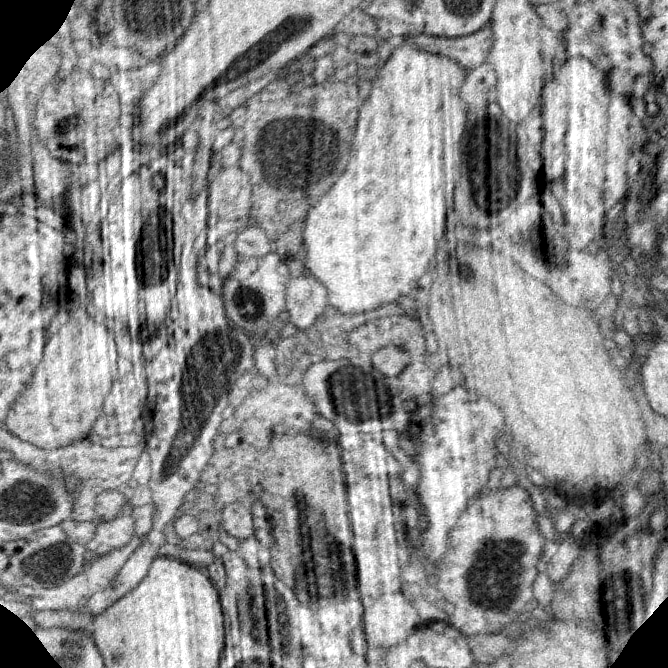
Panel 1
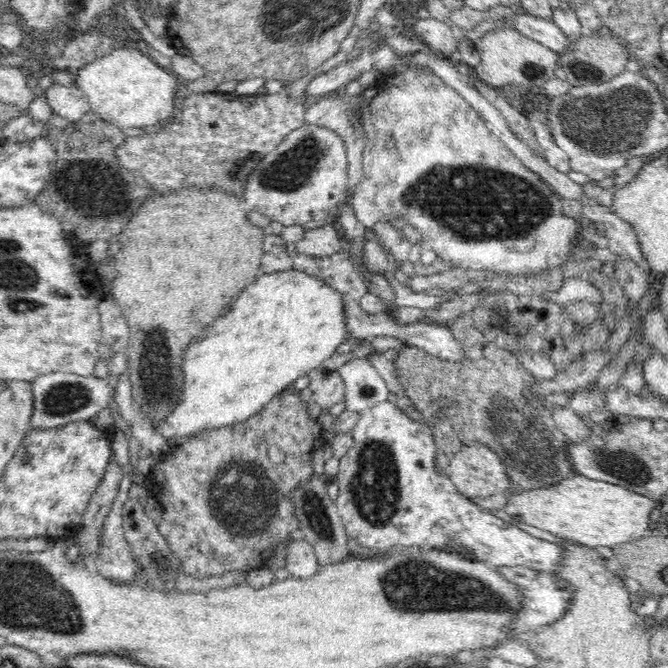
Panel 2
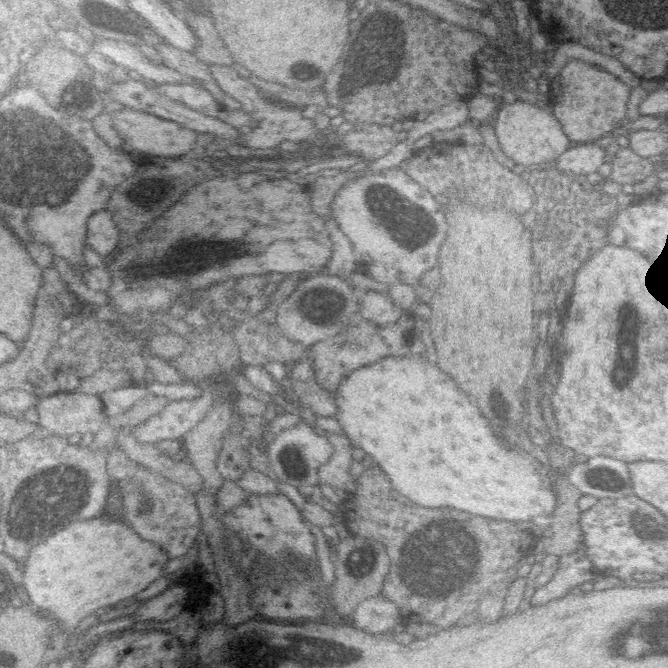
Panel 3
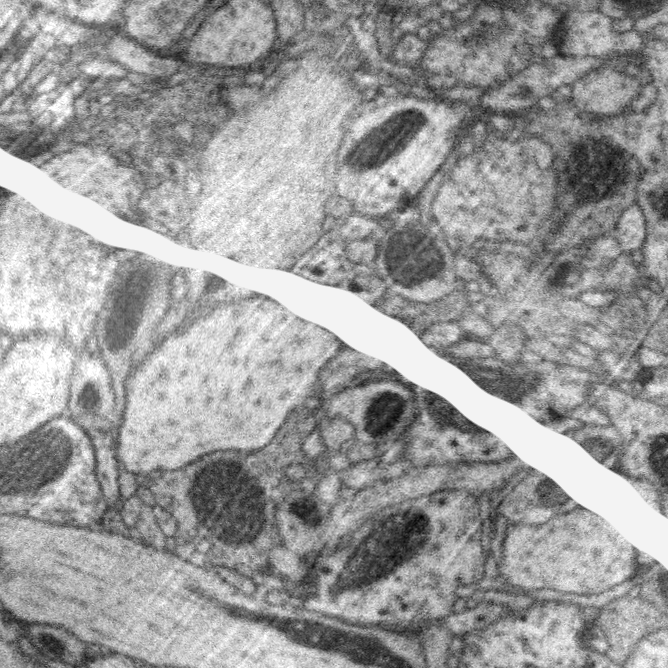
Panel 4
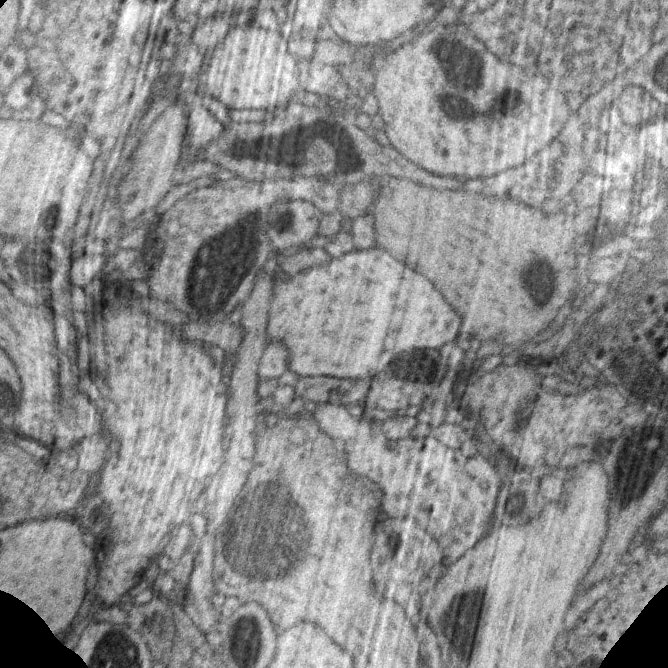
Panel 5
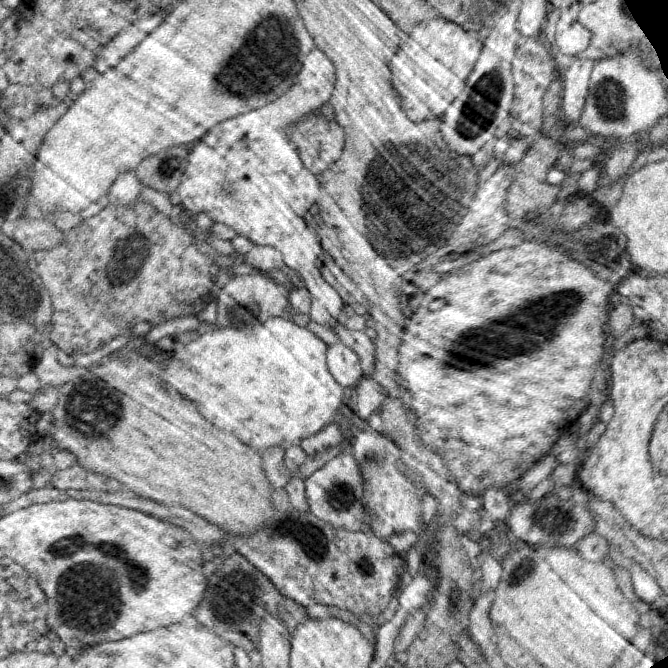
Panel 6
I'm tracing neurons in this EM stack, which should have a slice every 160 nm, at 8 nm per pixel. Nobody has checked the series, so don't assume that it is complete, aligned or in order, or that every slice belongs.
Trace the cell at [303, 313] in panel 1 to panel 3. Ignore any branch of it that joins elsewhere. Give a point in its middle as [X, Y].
[303, 383]

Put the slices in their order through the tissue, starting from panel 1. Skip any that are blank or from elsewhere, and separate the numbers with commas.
1, 4, 3, 2, 6, 5

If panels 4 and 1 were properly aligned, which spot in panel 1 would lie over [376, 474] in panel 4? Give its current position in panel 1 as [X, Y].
[198, 266]

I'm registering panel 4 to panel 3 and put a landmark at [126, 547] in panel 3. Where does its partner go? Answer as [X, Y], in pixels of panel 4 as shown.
[556, 539]

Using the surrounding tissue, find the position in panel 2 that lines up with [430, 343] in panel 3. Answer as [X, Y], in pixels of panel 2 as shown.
[260, 264]

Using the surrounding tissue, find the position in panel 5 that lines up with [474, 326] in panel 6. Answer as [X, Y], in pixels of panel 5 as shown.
[183, 431]

